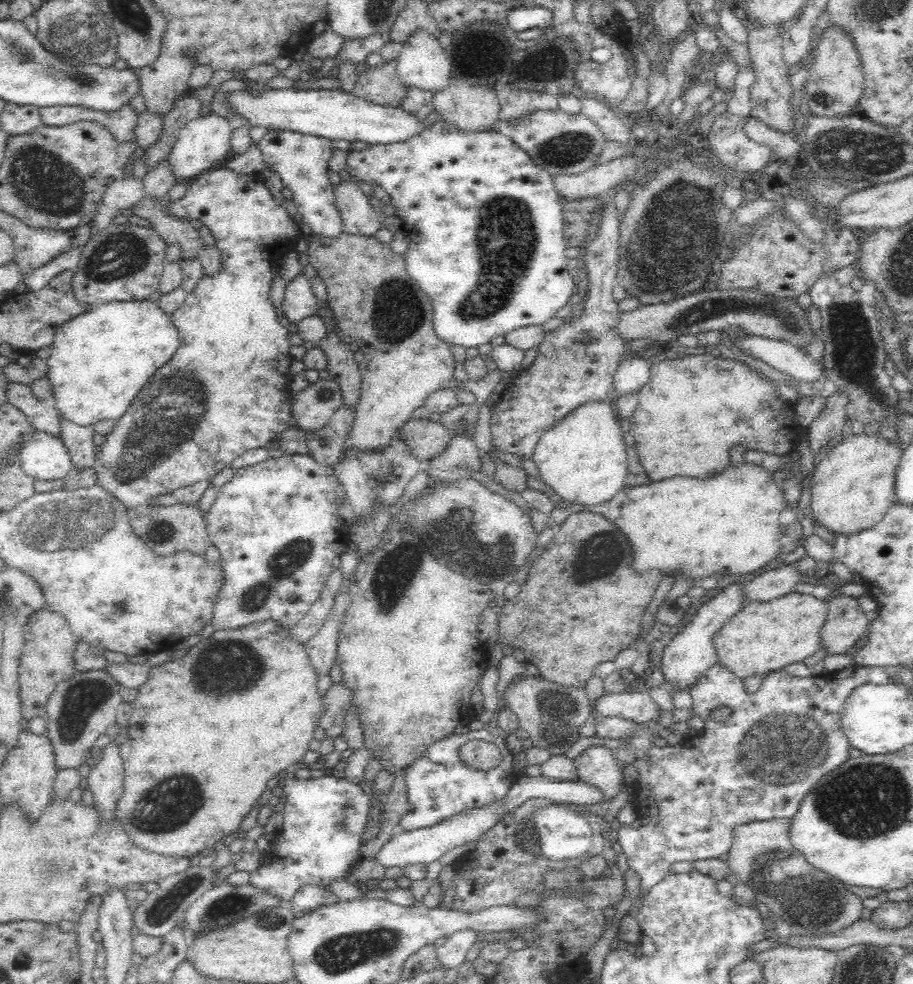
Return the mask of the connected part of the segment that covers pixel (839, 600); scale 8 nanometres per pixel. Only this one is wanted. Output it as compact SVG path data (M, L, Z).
M836 593L826 601L828 615L819 632L822 652L826 652L826 656L846 655L862 636L868 634L870 616L861 610L856 598Z

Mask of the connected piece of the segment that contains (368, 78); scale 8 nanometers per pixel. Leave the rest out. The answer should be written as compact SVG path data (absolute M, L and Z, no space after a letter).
M396 62L358 69L353 94L368 103L402 108L409 89L400 82Z

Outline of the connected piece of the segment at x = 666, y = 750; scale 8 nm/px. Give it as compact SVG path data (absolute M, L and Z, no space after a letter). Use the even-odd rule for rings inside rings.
M717 663L712 666L705 674L700 678L696 686L692 686L689 690L691 698L693 699L692 712L697 715L703 722L703 733L696 736L692 740L688 740L678 746L666 745L664 747L658 747L654 744L654 738L656 738L656 732L650 731L648 726L644 724L636 723L630 731L622 735L619 738L619 745L611 750L616 764L621 769L635 768L635 781L633 782L634 795L633 800L635 804L635 810L640 819L641 825L635 830L622 829L618 831L619 843L628 859L629 867L634 869L640 875L640 890L638 894L632 899L632 904L628 914L636 919L636 914L640 912L640 908L644 906L644 900L648 896L648 892L660 882L669 871L669 866L674 862L688 862L688 860L702 860L709 858L719 858L722 854L729 852L733 841L733 830L744 824L751 822L762 822L772 819L791 819L798 808L800 808L800 802L804 795L816 784L816 781L823 777L827 772L834 770L837 766L840 766L845 760L848 760L848 750L850 750L851 744L843 731L841 725L841 717L844 703L848 700L848 697L852 694L852 690L862 686L864 684L877 684L878 686L890 682L890 674L888 674L885 668L882 667L870 667L852 665L846 669L828 672L825 674L814 675L810 678L798 678L798 676L792 676L788 674L786 670L778 670L768 675L764 675L762 684L758 690L754 693L747 693L743 687L742 680L734 677L730 671L722 669ZM718 708L728 708L730 710L730 716L724 718L724 720L714 720L712 718L712 712L718 710Z

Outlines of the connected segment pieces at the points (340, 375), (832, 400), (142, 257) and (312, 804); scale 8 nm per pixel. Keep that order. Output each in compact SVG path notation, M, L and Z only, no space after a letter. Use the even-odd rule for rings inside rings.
M317 301L315 316L320 317L326 326L325 335L318 345L327 356L326 369L329 372L329 378L340 387L343 402L354 409L362 382L361 371L354 358L354 352L348 343L342 340L339 323L328 301Z
M833 392L826 398L825 408L805 430L808 433L808 444L814 454L824 446L830 446L842 435L842 427L846 420L846 395Z
M112 224L91 236L82 246L79 266L72 281L73 293L81 303L91 306L110 301L143 301L159 290L159 282L167 265L167 243L151 228L134 224Z
M333 775L318 778L310 776L307 779L295 776L286 780L281 792L286 796L282 829L272 835L272 847L265 852L263 863L250 873L249 885L263 894L273 896L281 904L290 904L296 891L302 886L313 884L329 888L332 882L350 876L352 868L358 864L358 850L364 844L362 832L368 822L368 795L360 785L350 782L345 777L338 779Z

